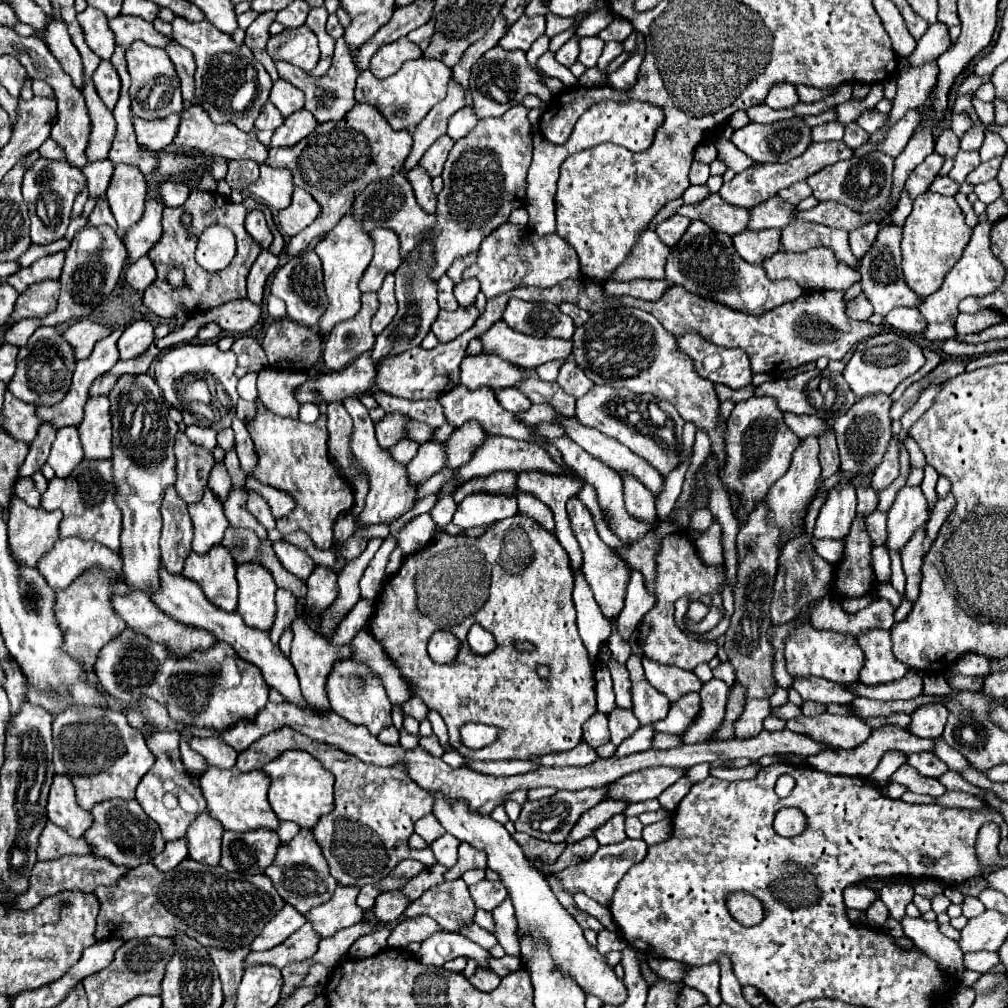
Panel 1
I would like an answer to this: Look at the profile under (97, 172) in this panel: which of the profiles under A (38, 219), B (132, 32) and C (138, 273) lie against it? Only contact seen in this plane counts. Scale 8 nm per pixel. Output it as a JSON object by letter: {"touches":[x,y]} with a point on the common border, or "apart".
{"A":{"touches":[85,177]},"B":"apart","C":"apart"}

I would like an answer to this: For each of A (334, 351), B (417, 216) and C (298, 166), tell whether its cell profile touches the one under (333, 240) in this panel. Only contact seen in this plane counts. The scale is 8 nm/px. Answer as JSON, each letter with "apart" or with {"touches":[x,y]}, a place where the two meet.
{"A":{"touches":[348,317]},"B":{"touches":[361,222]},"C":{"touches":[337,222]}}

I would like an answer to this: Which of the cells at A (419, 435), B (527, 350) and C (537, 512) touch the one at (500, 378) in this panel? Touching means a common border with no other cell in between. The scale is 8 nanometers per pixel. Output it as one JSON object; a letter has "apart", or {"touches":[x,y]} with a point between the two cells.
{"A":"apart","B":{"touches":[502,359]},"C":"apart"}

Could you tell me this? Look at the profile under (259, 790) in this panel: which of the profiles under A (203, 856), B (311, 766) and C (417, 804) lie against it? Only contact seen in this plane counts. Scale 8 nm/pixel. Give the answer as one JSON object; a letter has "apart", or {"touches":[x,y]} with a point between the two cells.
{"A":{"touches":[216,820]},"B":{"touches":[267,796]},"C":{"touches":[247,771]}}

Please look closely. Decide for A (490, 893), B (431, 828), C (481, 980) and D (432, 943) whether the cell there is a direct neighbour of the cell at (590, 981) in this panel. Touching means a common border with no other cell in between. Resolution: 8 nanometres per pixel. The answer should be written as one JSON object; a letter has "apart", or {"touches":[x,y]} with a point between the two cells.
{"A":{"touches":[504,887]},"B":{"touches":[439,822]},"C":"apart","D":"apart"}

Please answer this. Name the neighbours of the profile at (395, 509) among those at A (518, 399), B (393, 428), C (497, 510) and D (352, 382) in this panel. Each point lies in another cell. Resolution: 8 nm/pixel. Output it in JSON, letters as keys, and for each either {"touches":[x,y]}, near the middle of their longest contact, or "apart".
{"A":"apart","B":{"touches":[377,440]},"C":"apart","D":{"touches":[349,396]}}

